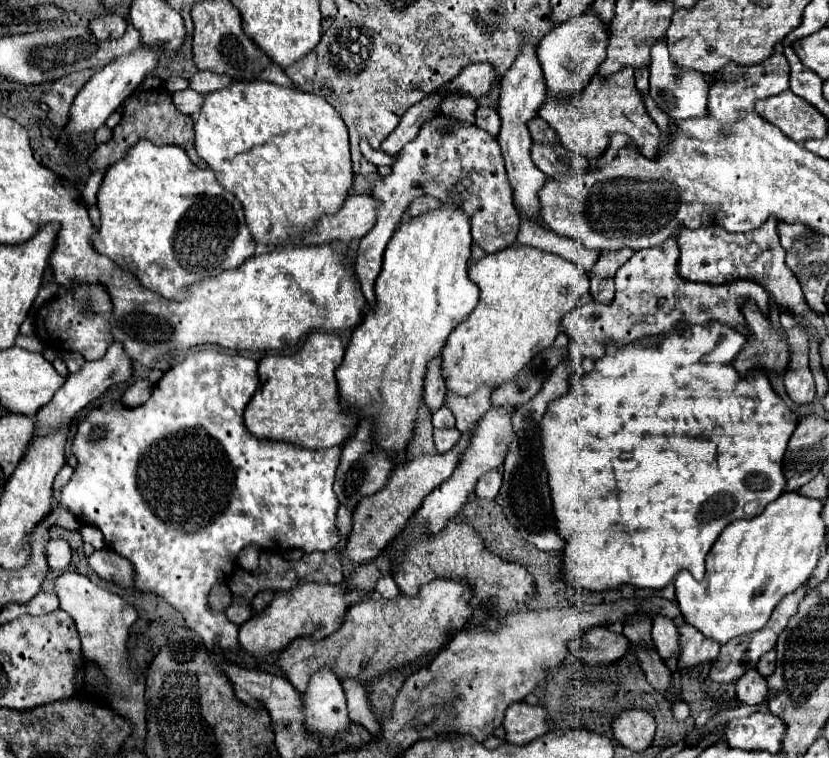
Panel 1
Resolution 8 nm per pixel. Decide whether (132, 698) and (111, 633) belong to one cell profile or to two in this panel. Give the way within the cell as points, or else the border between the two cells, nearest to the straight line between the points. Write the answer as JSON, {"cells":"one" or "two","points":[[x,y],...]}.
{"cells":"one","points":[[113,664]]}

